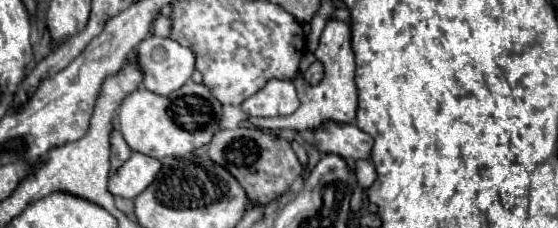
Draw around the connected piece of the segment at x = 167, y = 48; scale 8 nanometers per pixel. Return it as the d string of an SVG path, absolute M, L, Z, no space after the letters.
M150 35L136 47L136 53L144 65L144 87L158 95L170 95L192 77L194 53L174 39Z

